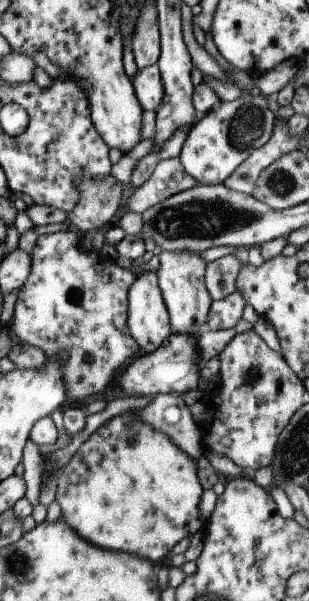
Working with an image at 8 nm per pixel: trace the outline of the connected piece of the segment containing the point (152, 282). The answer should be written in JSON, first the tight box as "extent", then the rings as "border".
{"extent":[126,271,172,353],"border":[[[156,271],[135,276],[127,291],[126,323],[141,350],[150,353],[172,332]]]}

